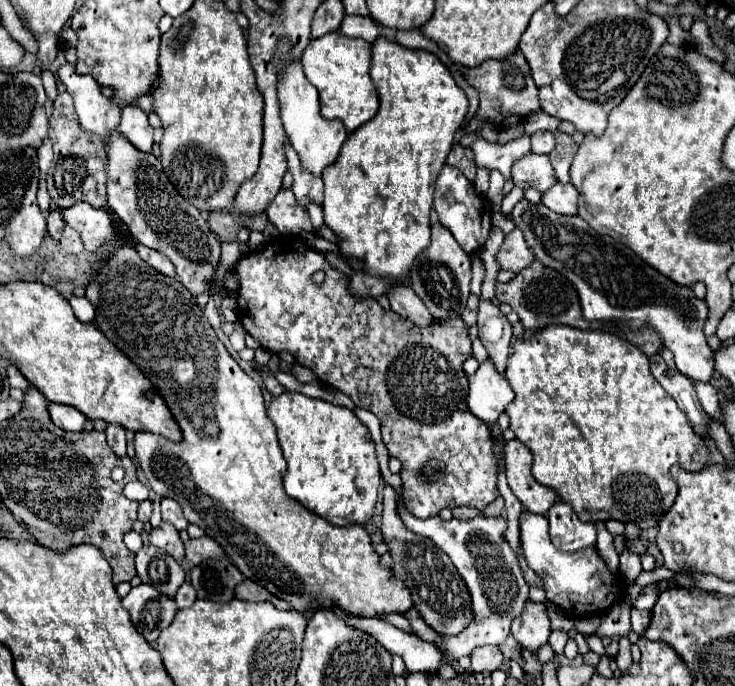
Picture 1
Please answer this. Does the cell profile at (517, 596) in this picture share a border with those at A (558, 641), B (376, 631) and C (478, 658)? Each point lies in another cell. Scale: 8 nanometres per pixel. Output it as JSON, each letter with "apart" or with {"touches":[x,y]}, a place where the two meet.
{"A":"apart","B":{"touches":[439,653]},"C":{"touches":[484,645]}}

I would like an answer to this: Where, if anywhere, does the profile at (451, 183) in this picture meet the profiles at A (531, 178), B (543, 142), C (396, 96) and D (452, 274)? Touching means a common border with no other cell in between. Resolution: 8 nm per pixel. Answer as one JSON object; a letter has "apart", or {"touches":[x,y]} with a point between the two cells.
{"A":"apart","B":"apart","C":{"touches":[433,185]},"D":{"touches":[455,239]}}

